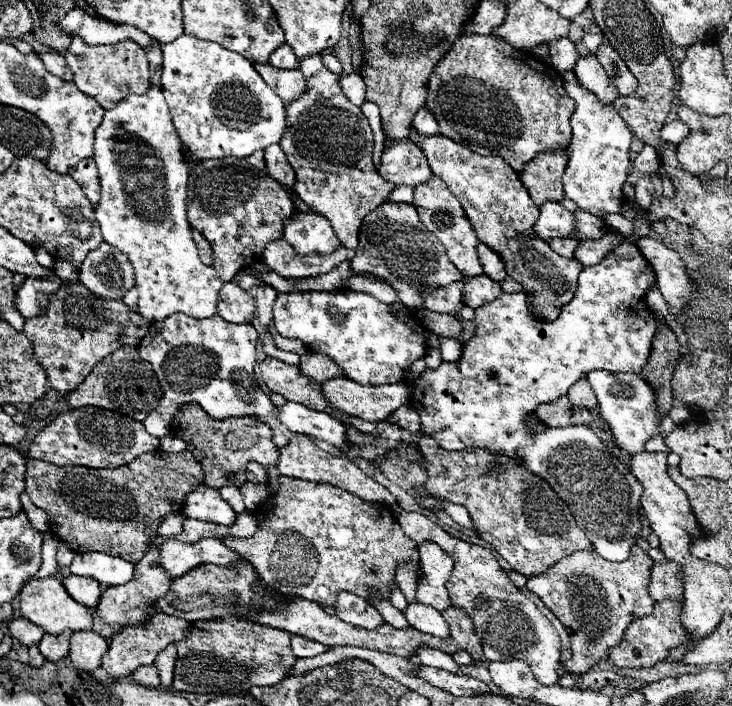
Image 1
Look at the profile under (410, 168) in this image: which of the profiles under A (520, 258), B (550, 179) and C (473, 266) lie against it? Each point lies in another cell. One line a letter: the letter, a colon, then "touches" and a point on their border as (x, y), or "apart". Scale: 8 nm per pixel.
A: touches (423, 153)
B: apart
C: touches (423, 182)

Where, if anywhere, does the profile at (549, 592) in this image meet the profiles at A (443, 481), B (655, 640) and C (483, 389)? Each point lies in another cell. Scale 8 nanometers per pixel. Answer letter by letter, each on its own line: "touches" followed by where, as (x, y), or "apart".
A: touches (558, 561)
B: touches (627, 628)
C: touches (613, 560)

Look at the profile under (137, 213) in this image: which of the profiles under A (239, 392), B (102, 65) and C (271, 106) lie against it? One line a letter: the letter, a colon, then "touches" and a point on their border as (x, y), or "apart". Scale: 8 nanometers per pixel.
A: touches (184, 314)
B: touches (128, 95)
C: touches (171, 117)

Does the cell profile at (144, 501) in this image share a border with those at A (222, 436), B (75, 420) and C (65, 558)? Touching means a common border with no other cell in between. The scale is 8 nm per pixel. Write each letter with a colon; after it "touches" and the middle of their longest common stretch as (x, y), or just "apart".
A: touches (198, 462)
B: touches (86, 465)
C: touches (69, 545)

